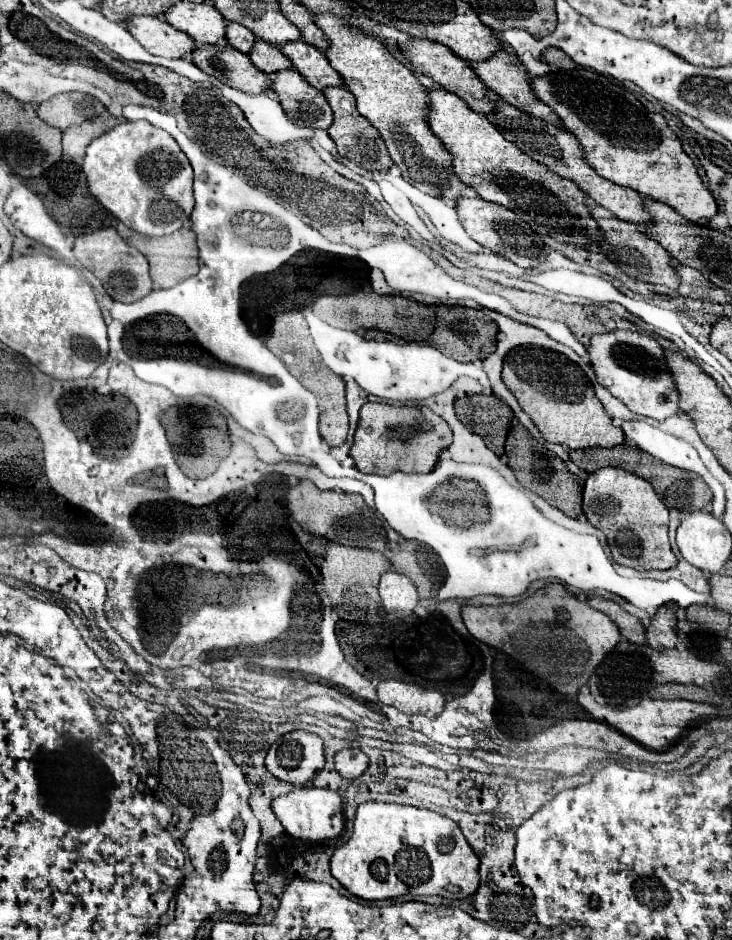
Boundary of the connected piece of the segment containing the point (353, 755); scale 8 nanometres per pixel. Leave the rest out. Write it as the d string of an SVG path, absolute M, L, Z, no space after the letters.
M342 749L334 757L334 767L344 779L356 779L368 769L368 757L360 749Z

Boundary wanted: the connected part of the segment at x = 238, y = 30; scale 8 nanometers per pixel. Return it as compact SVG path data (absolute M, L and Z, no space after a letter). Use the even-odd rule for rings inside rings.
M228 23L226 41L228 41L232 47L236 47L238 51L250 53L256 37L254 37L254 33L252 33L250 29L246 29L244 25L240 25L240 23Z

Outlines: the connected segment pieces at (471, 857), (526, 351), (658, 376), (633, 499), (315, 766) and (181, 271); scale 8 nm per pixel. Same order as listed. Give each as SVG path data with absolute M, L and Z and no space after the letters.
M376 801L358 807L352 837L330 859L332 875L340 885L366 901L392 899L406 893L466 899L480 885L478 865L476 853L452 819L428 809Z
M518 347L506 355L504 385L514 393L520 407L530 415L542 437L568 449L616 447L624 443L622 429L612 425L586 373L566 355L542 347Z
M610 331L590 339L588 355L596 373L596 381L606 387L618 401L622 401L632 413L664 421L666 417L680 411L678 391L672 383L664 351L656 339L636 331Z
M616 467L590 473L584 485L584 513L594 527L604 531L618 565L648 571L672 569L678 563L668 543L668 509L642 477Z
M290 731L272 743L266 769L294 787L306 785L324 767L324 743L308 731Z
M116 223L116 229L120 233L120 237L136 247L150 263L150 275L152 275L152 281L156 287L162 287L162 289L168 289L168 287L174 287L176 283L188 279L188 277L194 277L196 271L198 271L198 245L196 245L196 235L192 229L186 229L182 227L180 231L172 233L172 235L166 235L166 237L146 237L146 235L140 235L136 231L132 231L130 227L126 227L124 223Z

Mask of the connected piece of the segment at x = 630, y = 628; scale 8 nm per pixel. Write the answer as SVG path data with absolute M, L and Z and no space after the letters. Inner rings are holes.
M590 597L588 599L588 605L594 607L596 611L602 611L604 615L608 615L618 625L618 629L620 629L620 633L622 633L624 639L628 639L632 643L640 643L640 645L646 643L642 623L638 627L638 619L632 617L630 613L626 613L618 603L608 601L608 599L602 599L602 597Z

